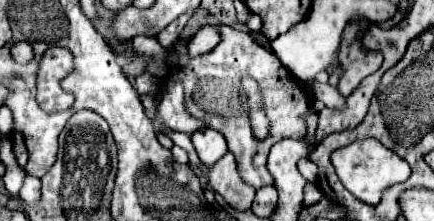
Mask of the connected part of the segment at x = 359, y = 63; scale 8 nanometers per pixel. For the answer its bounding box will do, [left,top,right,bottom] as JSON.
[336,20,382,98]

